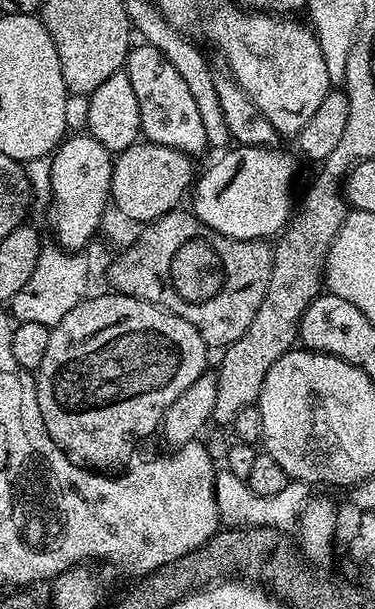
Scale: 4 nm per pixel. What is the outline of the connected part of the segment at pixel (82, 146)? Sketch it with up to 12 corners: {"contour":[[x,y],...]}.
{"contour":[[81,133],[49,159],[53,237],[81,251],[111,201],[112,152]]}

